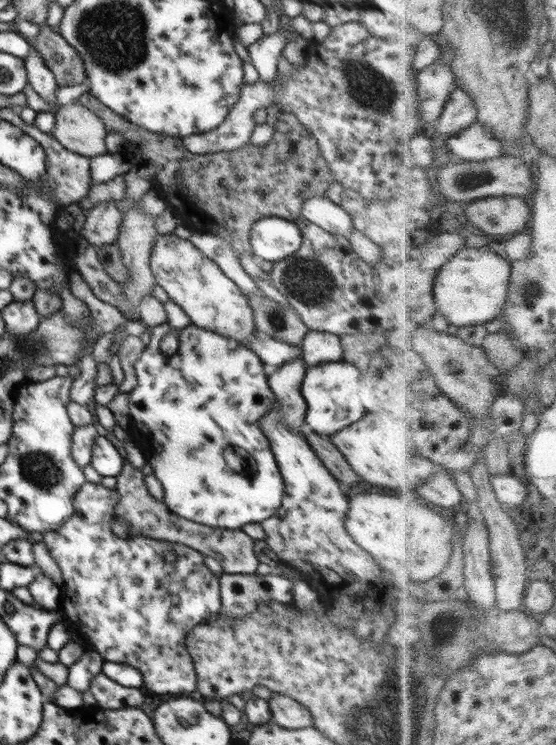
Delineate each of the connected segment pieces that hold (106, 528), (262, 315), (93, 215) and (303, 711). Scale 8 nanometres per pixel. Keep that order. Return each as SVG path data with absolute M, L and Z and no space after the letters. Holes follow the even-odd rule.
M86 481L73 496L74 512L68 517L56 530L45 532L42 535L42 541L46 544L50 556L54 558L56 564L60 567L64 583L62 585L61 602L59 609L62 611L64 621L69 624L71 629L79 631L91 644L94 645L94 650L100 653L103 661L122 664L130 664L144 676L144 688L150 689L153 693L158 694L182 694L182 692L194 692L197 690L196 674L194 664L189 652L186 649L186 638L188 634L198 624L209 619L211 616L219 614L222 608L221 590L219 587L219 576L215 575L206 567L204 556L201 552L194 550L183 544L172 543L165 540L156 540L146 536L130 536L120 538L112 533L111 526L113 524L113 508L116 506L119 494L116 489L108 489L100 483L90 483ZM166 552L173 552L175 560L169 563L164 559Z
M243 292L253 308L255 325L260 333L293 345L300 345L309 328L292 307L284 307L266 295Z
M106 201L86 211L85 225L79 235L96 248L117 242L122 224L122 211L119 202Z
M273 693L268 700L272 711L272 722L290 729L313 726L312 715L305 706L289 696Z

